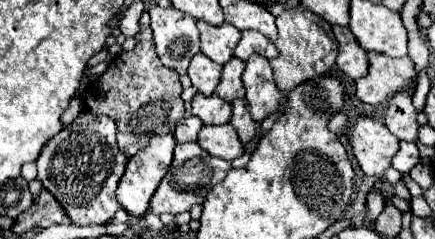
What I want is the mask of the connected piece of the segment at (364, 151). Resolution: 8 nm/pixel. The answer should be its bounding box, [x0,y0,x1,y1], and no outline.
[346,118,400,178]

